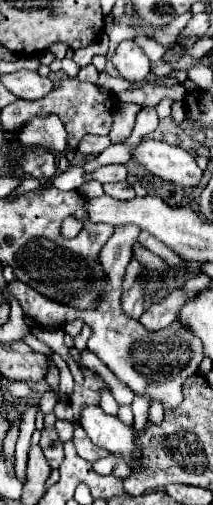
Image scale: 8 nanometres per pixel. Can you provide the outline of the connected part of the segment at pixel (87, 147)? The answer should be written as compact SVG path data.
M87 134L87 136L83 136L83 140L79 142L77 150L79 150L81 154L85 154L85 156L97 156L97 154L101 154L109 144L111 144L109 136Z

